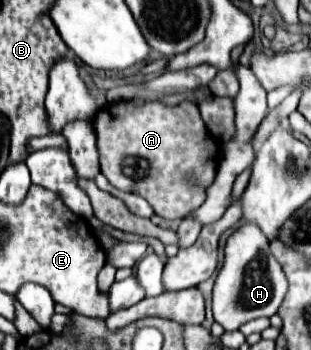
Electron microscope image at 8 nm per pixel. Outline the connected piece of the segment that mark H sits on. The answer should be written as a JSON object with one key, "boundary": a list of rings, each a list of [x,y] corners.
{"boundary":[[[242,224],[226,242],[224,264],[214,284],[212,312],[214,320],[224,330],[238,330],[244,322],[276,314],[286,294],[286,278],[280,264],[270,256],[268,238],[260,232],[256,224]]]}

